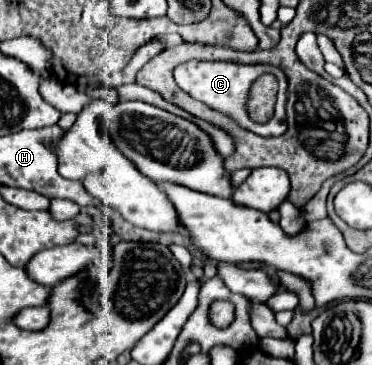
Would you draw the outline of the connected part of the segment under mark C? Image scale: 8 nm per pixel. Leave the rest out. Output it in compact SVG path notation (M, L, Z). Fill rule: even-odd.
M191 59L191 61L185 61L181 65L177 65L173 69L173 77L177 81L177 85L187 91L193 99L205 103L209 109L215 109L215 111L221 111L225 113L227 117L231 117L233 121L237 121L243 129L249 129L261 137L275 137L275 135L281 135L287 131L287 121L285 121L285 101L287 101L287 77L285 73L275 67L275 65L243 65L243 63L235 63L235 61L197 61L197 59ZM261 73L273 73L277 77L277 83L279 83L279 91L277 91L277 103L275 103L275 113L273 113L273 119L269 119L267 123L253 123L247 113L245 113L245 99L247 99L247 91L249 91L249 85L255 77L259 77Z

